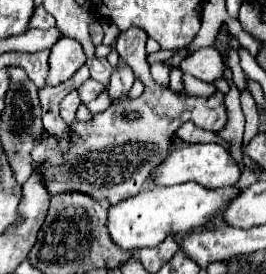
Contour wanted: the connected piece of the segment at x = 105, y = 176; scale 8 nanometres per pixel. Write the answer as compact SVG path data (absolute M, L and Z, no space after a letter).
M129 29L117 39L117 53L121 59L133 69L135 77L145 83L145 91L139 99L121 99L125 101L125 121L123 121L123 105L117 101L107 111L97 113L91 123L73 123L71 125L71 149L61 155L55 139L43 139L33 149L33 163L47 159L43 173L45 185L51 195L61 191L85 191L93 195L97 201L109 201L115 205L119 199L133 197L145 187L153 187L153 169L161 165L167 157L167 147L171 145L171 137L177 127L185 121L193 121L197 127L207 131L219 131L225 117L223 93L215 93L207 99L189 97L189 95L173 95L169 87L159 87L150 74L150 66L145 63L145 31Z

